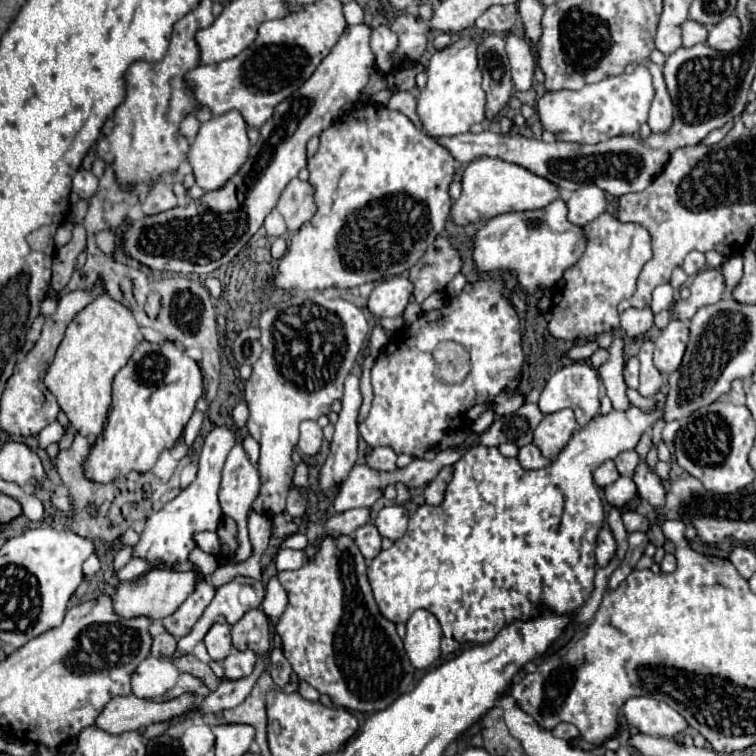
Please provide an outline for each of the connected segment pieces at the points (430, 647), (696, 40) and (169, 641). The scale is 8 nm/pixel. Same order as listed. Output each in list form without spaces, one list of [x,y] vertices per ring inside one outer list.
[[[416,610],[406,624],[404,648],[414,668],[424,670],[440,656],[442,628],[434,614],[428,610]]]
[[[690,18],[682,22],[682,46],[684,48],[706,42],[706,36],[708,36],[708,28],[704,24],[698,24],[696,20],[690,20]]]
[[[168,632],[160,634],[154,638],[154,644],[152,644],[152,656],[172,656],[172,652],[176,650],[176,638],[170,636]]]

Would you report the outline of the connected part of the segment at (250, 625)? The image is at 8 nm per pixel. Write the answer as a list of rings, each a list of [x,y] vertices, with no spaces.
[[[260,608],[250,610],[232,626],[232,644],[236,650],[252,650],[258,656],[270,650],[270,622]]]

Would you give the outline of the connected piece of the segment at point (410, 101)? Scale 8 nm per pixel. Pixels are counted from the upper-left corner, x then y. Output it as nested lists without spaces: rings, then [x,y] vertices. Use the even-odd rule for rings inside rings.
[[[394,92],[390,102],[388,102],[388,108],[406,114],[418,128],[422,128],[422,124],[418,120],[418,114],[416,114],[416,98],[410,92]]]

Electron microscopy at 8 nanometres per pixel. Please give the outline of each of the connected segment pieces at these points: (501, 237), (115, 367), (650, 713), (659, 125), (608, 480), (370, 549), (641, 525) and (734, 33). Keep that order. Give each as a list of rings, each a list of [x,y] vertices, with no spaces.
[[[562,198],[540,210],[508,212],[490,218],[474,238],[472,258],[478,272],[512,270],[526,292],[552,288],[566,268],[574,266],[586,248],[584,230],[568,222],[568,208]]]
[[[108,294],[98,296],[74,316],[50,368],[46,370],[44,384],[56,396],[60,408],[66,412],[76,432],[82,436],[98,436],[102,432],[110,410],[112,380],[116,372],[126,366],[134,354],[134,348],[142,340],[144,336],[130,308],[116,302]]]
[[[630,698],[622,710],[628,724],[642,734],[674,738],[688,728],[686,720],[674,708],[654,698]]]
[[[648,62],[648,70],[654,76],[654,88],[656,88],[656,98],[650,108],[648,126],[652,128],[652,132],[668,132],[672,124],[672,112],[674,112],[672,99],[662,78],[662,68],[656,66],[654,62]]]
[[[606,460],[606,462],[594,472],[594,482],[596,482],[600,488],[604,488],[604,486],[612,484],[618,476],[620,476],[620,474],[618,474],[618,470],[616,470],[616,466],[614,466],[614,460]]]
[[[364,524],[364,526],[360,526],[360,528],[354,532],[354,542],[356,542],[356,546],[360,548],[360,552],[364,554],[364,558],[372,560],[372,558],[376,558],[378,552],[380,552],[380,542],[382,542],[382,538],[380,538],[380,534],[378,534],[378,530],[376,530],[374,524]]]
[[[626,510],[622,514],[622,520],[624,520],[624,526],[626,526],[626,532],[628,534],[630,532],[636,532],[636,530],[640,530],[640,532],[648,532],[650,530],[648,518],[642,516],[642,514],[638,514],[636,510]]]
[[[736,16],[718,22],[708,36],[708,46],[720,52],[734,52],[740,44],[741,23]]]

